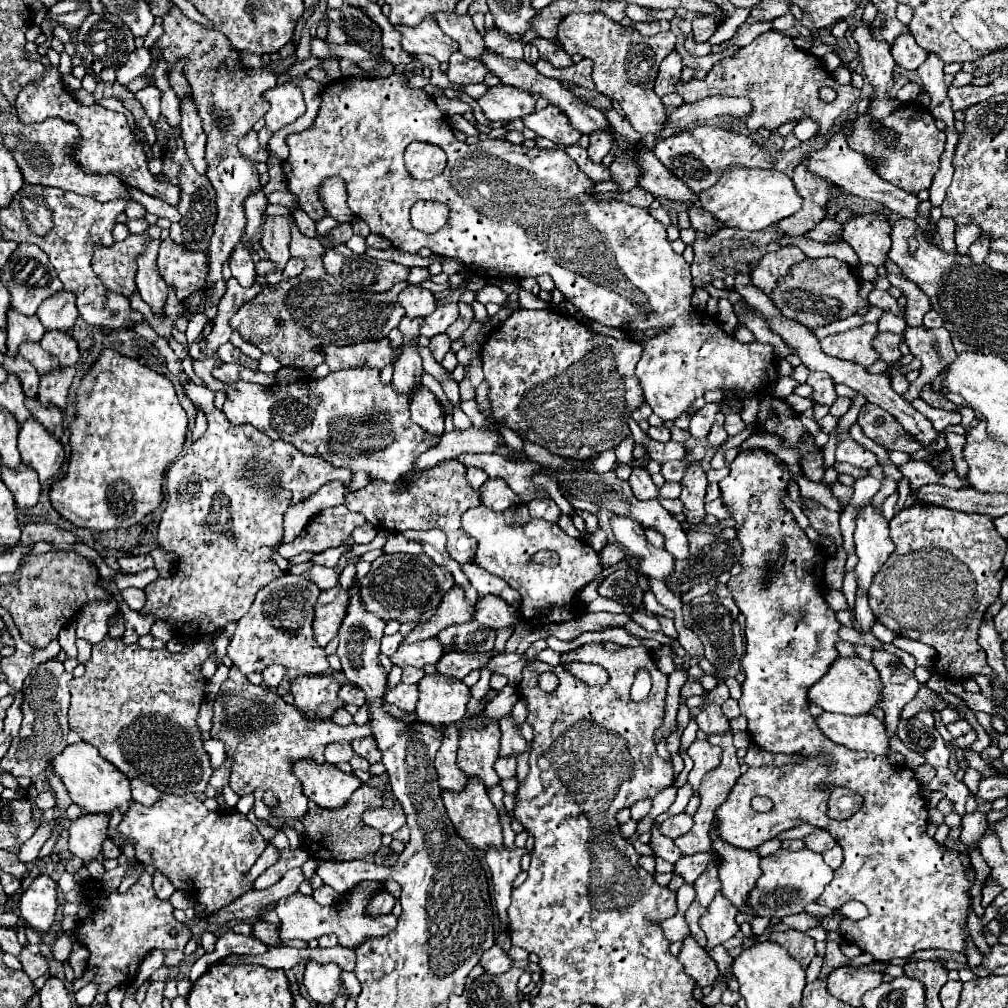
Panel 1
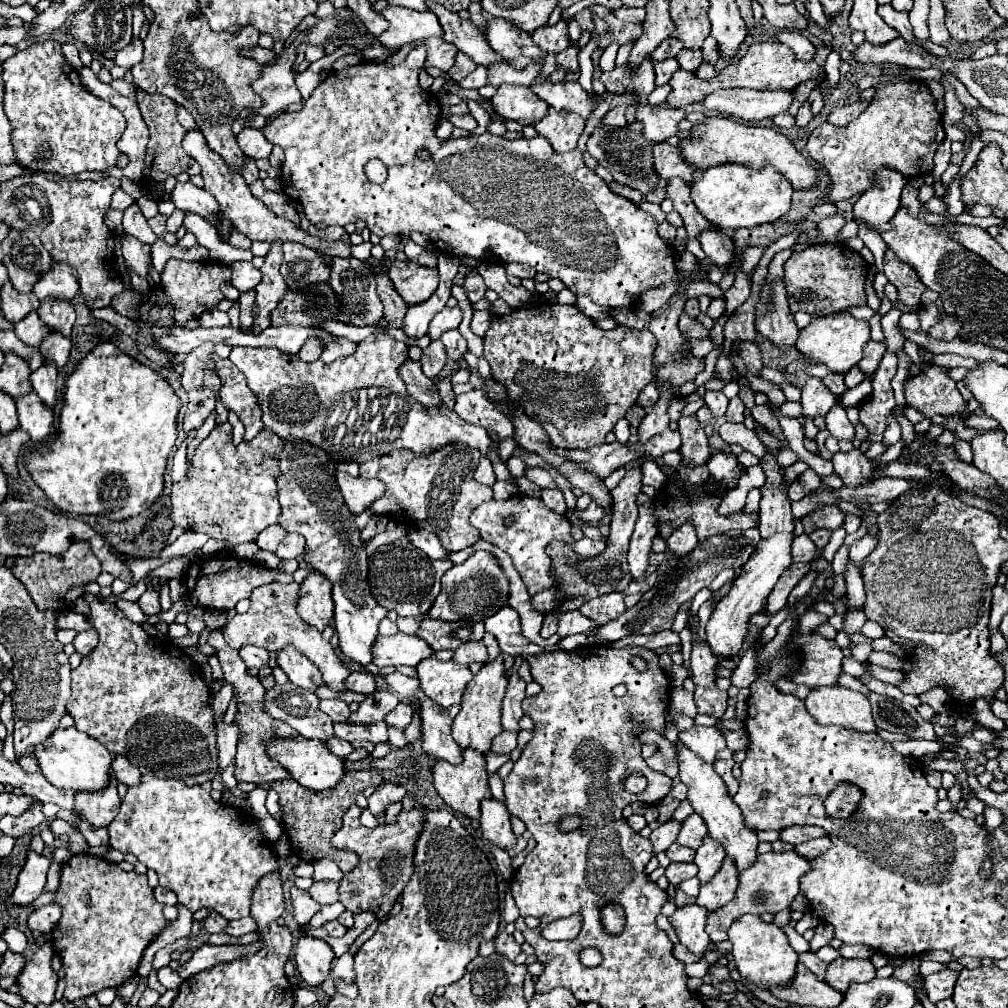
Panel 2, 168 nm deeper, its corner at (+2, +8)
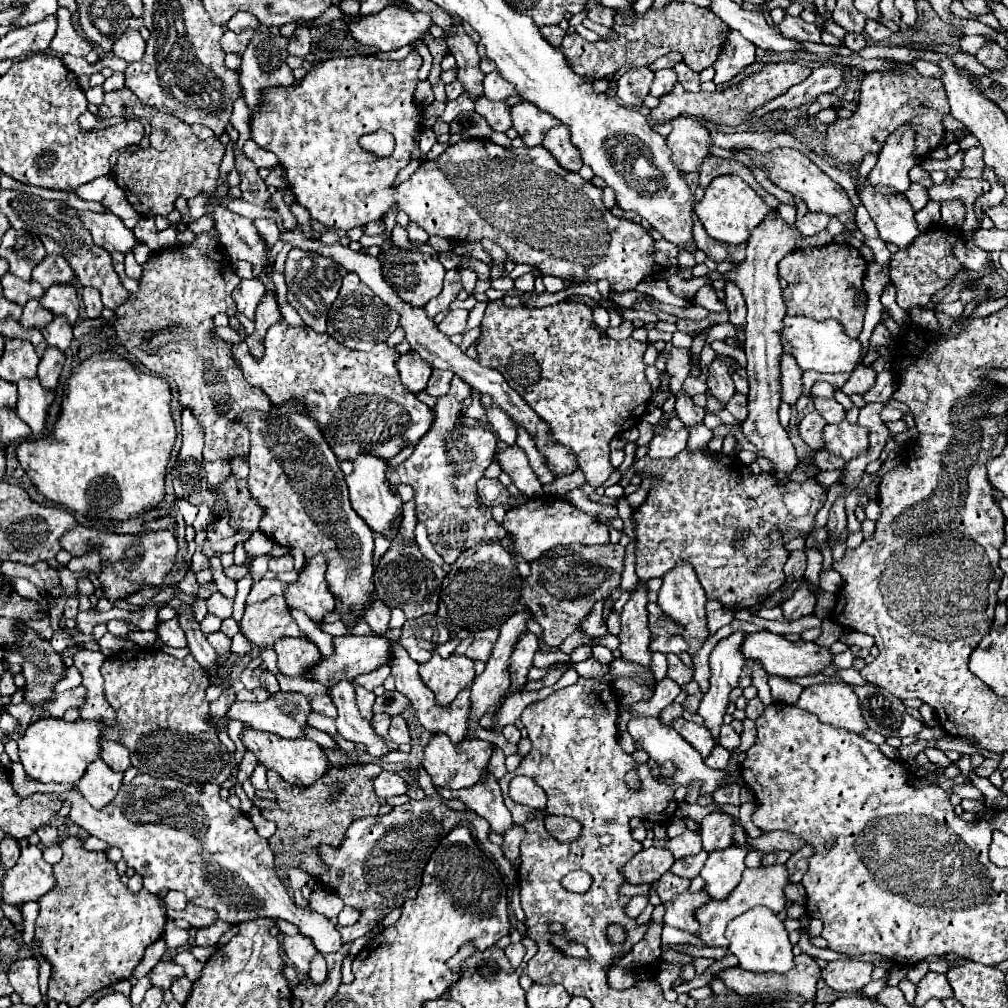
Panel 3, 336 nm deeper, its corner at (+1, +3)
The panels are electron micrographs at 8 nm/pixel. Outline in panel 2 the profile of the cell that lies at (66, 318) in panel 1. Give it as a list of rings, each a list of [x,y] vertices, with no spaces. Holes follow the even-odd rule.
[[[53,262],[53,268],[49,270],[49,274],[43,274],[33,288],[33,294],[41,302],[47,298],[71,302],[77,292],[79,292],[79,282],[77,282],[75,270],[71,270],[71,266],[67,264],[57,264],[57,262]]]

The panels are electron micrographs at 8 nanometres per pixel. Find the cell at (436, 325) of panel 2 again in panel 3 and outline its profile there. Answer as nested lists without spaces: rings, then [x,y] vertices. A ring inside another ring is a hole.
[[[454,309],[454,311],[446,313],[446,317],[438,323],[438,327],[440,327],[440,331],[444,331],[450,337],[454,333],[464,333],[466,319],[468,319],[468,311],[466,309]]]

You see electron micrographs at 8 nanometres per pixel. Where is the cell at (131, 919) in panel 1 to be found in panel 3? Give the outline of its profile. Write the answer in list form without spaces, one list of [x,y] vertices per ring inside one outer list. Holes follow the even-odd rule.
[[[62,837],[58,845],[64,851],[64,857],[54,865],[54,875],[58,885],[38,899],[40,915],[36,919],[34,939],[40,945],[40,953],[52,965],[52,977],[48,987],[48,997],[58,1003],[64,1001],[70,1007],[78,1007],[94,991],[110,987],[122,979],[128,979],[134,967],[140,963],[144,949],[158,941],[164,933],[166,909],[158,905],[158,897],[150,891],[140,889],[132,893],[116,873],[116,863],[112,863],[104,851],[86,851],[82,847],[84,839],[80,837]]]

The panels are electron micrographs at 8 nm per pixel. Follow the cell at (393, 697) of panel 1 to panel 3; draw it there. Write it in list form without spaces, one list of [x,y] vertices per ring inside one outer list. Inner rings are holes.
[[[394,715],[394,717],[392,717],[390,739],[392,739],[396,745],[410,743],[410,733],[408,733],[408,727],[406,727],[406,721],[404,721],[402,715]]]

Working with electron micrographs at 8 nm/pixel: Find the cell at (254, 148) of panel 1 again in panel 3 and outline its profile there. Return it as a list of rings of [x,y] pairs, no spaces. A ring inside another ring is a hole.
[[[248,139],[244,143],[244,153],[248,155],[248,159],[254,161],[256,167],[268,167],[268,169],[274,169],[278,165],[278,157],[262,147],[258,147],[252,139]]]

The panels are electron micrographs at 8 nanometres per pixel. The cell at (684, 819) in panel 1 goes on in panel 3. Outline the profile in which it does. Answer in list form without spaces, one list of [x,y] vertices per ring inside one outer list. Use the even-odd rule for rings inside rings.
[[[650,847],[636,853],[624,867],[620,867],[620,875],[630,885],[652,885],[658,881],[674,863],[674,857],[664,847]]]

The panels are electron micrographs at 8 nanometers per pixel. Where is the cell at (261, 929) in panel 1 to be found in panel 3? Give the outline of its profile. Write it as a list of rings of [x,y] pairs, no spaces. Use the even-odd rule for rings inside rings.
[[[214,921],[212,925],[208,927],[202,927],[196,931],[196,939],[194,939],[194,945],[198,947],[212,947],[218,943],[218,939],[222,937],[222,933],[226,933],[232,925],[230,923],[224,923],[224,921]]]

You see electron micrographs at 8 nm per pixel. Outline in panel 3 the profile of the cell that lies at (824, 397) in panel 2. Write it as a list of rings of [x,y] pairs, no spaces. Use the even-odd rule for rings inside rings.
[[[812,411],[810,415],[806,415],[798,427],[800,437],[804,439],[804,443],[814,449],[814,451],[822,451],[824,449],[824,439],[822,439],[822,429],[824,429],[824,417],[818,411]]]

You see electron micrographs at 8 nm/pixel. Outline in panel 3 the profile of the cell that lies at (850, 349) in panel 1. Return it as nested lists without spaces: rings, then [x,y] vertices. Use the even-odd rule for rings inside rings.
[[[804,315],[798,317],[784,317],[784,327],[780,331],[784,353],[794,355],[796,363],[804,371],[818,371],[818,373],[852,373],[856,361],[860,357],[860,341],[850,339],[844,333],[844,327],[834,321],[816,321]]]

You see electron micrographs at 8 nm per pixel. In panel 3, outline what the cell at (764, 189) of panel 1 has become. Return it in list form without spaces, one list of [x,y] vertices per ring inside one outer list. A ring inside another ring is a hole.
[[[722,175],[716,177],[706,187],[704,199],[696,205],[696,215],[712,239],[728,245],[738,245],[738,243],[746,243],[752,229],[766,215],[770,215],[770,207],[764,205],[764,201],[756,195],[756,191],[750,189],[738,175]]]

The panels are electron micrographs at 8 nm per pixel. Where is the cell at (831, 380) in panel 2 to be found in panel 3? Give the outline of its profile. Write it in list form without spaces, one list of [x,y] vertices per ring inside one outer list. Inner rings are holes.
[[[816,381],[816,383],[812,385],[810,393],[812,393],[814,397],[832,397],[832,395],[834,395],[834,387],[832,387],[830,383],[826,383],[826,381]]]

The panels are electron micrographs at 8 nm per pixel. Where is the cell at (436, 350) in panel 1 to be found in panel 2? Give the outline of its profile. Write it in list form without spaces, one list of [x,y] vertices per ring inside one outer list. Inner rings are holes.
[[[431,340],[429,348],[425,350],[425,354],[421,356],[421,366],[423,366],[423,372],[433,378],[437,376],[443,366],[447,364],[447,354],[445,354],[445,346],[441,340]]]

